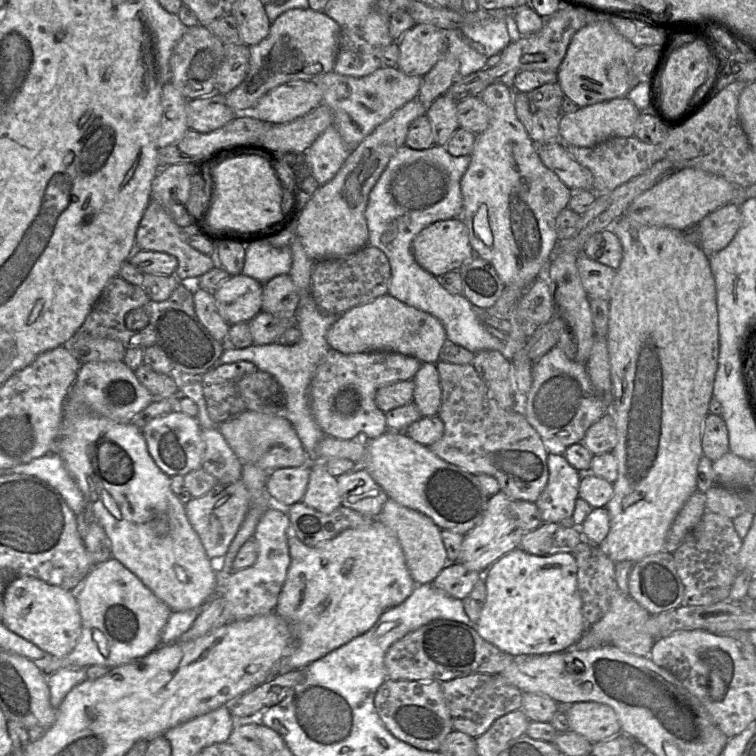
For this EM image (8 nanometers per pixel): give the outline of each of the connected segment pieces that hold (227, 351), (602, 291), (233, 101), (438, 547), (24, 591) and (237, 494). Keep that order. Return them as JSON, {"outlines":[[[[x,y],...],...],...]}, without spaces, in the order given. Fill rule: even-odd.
{"outlines":[[[[304,293],[299,307],[296,308],[296,316],[298,318],[296,320],[296,327],[301,332],[301,338],[298,343],[294,345],[281,345],[276,342],[264,345],[253,344],[243,349],[226,346],[212,368],[222,364],[249,361],[258,370],[271,374],[283,391],[284,406],[282,407],[281,415],[291,423],[306,452],[312,457],[312,460],[318,461],[315,457],[315,450],[325,435],[311,414],[308,393],[318,364],[330,350],[326,338],[327,333],[340,315],[322,313],[317,307],[312,293]]],[[[584,255],[578,256],[577,267],[589,300],[599,298],[609,302],[609,293],[616,270]]],[[[290,9],[282,13],[270,26],[269,34],[260,43],[250,47],[249,71],[243,82],[226,94],[228,105],[237,114],[252,112],[257,102],[274,88],[294,80],[317,79],[333,70],[340,44],[340,27],[323,11]]],[[[390,498],[377,519],[396,534],[405,556],[406,566],[416,585],[432,583],[448,563],[441,529],[428,516],[404,507]]],[[[35,577],[14,579],[6,588],[1,623],[54,657],[63,657],[75,647],[81,632],[81,617],[75,594]]],[[[242,479],[234,482],[218,481],[206,494],[191,498],[185,504],[187,519],[198,534],[210,560],[226,555],[228,547],[236,536],[249,508],[250,494]]]]}

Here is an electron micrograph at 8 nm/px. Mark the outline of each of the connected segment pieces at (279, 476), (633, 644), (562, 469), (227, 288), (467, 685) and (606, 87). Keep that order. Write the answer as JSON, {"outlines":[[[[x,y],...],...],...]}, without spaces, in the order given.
{"outlines":[[[[311,463],[300,467],[277,468],[268,473],[266,494],[286,506],[300,502],[305,494],[311,473]]],[[[617,590],[608,612],[589,629],[608,645],[646,657],[656,641],[645,630],[650,615],[630,595]]],[[[550,453],[547,463],[548,481],[535,504],[543,523],[573,526],[572,515],[583,475],[561,454]]],[[[243,273],[225,279],[213,292],[221,317],[229,324],[249,322],[262,311],[263,284]]],[[[473,673],[441,682],[453,730],[473,738],[486,732],[501,716],[521,709],[522,692],[500,674]]],[[[593,21],[571,38],[557,70],[563,94],[579,108],[627,96],[633,87],[632,63],[637,48],[620,35],[609,21]]]]}

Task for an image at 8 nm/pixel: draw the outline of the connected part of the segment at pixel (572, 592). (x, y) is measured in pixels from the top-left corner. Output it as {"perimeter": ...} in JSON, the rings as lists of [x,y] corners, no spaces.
{"perimeter":[[[521,548],[506,553],[483,574],[486,599],[474,628],[484,640],[513,656],[543,655],[565,650],[577,642],[588,627],[582,613],[583,603],[578,590],[577,572],[577,563],[572,553],[538,556]]]}

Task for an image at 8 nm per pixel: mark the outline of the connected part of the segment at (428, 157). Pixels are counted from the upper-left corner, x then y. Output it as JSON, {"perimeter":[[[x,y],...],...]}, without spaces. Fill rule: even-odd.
{"perimeter":[[[406,145],[400,147],[369,194],[364,213],[368,246],[378,248],[389,261],[391,277],[388,295],[437,318],[445,329],[447,342],[472,353],[484,350],[503,352],[505,341],[492,336],[483,327],[475,311],[477,306],[463,295],[451,294],[445,290],[437,277],[416,262],[411,249],[415,236],[427,226],[462,216],[460,182],[470,161],[471,155],[455,157],[447,151],[446,146],[434,145],[423,150],[415,150]]]}

